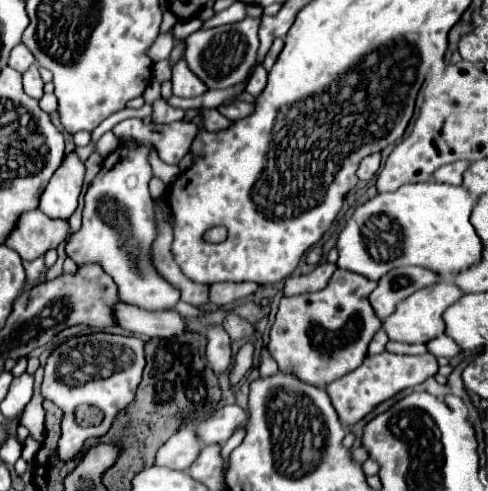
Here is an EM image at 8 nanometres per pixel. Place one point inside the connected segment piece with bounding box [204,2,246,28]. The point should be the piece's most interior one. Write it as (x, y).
(236, 12)

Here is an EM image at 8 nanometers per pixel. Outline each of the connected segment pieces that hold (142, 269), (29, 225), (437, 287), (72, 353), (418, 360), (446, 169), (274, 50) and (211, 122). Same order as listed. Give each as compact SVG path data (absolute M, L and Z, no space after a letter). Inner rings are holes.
M128 118L114 126L118 138L130 140L130 146L118 146L108 158L104 158L102 170L92 180L84 196L82 228L70 234L66 240L66 256L78 266L100 264L102 270L112 276L118 286L118 298L128 304L136 304L146 310L166 310L180 300L180 290L170 286L158 270L152 266L152 242L156 240L156 212L154 200L148 192L148 182L152 178L152 166L148 162L150 150L158 152L162 162L179 164L188 154L198 126L194 122L170 122L156 124L144 122L140 118Z
M40 210L22 212L14 230L6 236L4 244L20 254L22 260L36 260L50 248L56 248L68 236L68 222L52 222Z
M440 282L440 284L432 284L426 286L422 290L416 290L414 294L410 294L408 298L404 298L396 310L382 322L382 328L386 332L386 336L390 340L396 342L404 342L404 344L426 344L432 338L444 334L444 322L442 322L442 314L448 306L452 306L458 298L460 298L460 290L456 290L456 286L452 286L452 282Z
M96 332L86 336L74 336L52 350L46 360L44 378L40 384L40 396L54 402L64 410L62 436L58 442L58 454L62 460L70 460L84 450L88 438L100 438L112 426L112 420L136 394L144 370L144 340L136 336L118 336L108 332ZM80 404L98 406L104 412L100 426L82 428L74 420L74 408Z
M382 352L376 356L366 356L362 366L346 374L344 378L338 378L326 386L326 392L330 400L334 402L334 410L344 426L352 426L360 422L366 414L370 414L378 404L392 398L400 390L412 388L428 380L438 372L438 362L432 354L420 354L420 356L398 356L390 352Z
M452 162L452 164L446 164L442 168L438 168L434 174L432 174L432 180L436 182L444 182L444 184L454 184L454 186L460 186L462 184L462 172L468 168L470 162Z
M276 38L276 40L274 40L274 44L272 44L272 48L270 48L270 52L266 54L266 60L264 60L264 68L266 68L266 70L270 70L270 68L274 66L274 62L276 62L276 58L278 58L278 54L280 54L282 46L284 46L284 40Z
M202 110L202 116L204 116L204 126L210 132L220 132L232 126L232 120L224 118L218 110Z

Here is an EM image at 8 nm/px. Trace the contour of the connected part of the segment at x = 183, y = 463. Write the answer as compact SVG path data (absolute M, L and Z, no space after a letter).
M190 428L178 430L164 442L156 452L156 466L172 468L172 470L186 470L192 460L196 460L196 454L202 450L202 444L196 442L196 434L192 434Z

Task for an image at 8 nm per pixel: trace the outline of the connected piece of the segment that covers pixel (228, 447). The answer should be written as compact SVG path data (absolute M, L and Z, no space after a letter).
M238 426L234 432L232 432L232 436L226 440L226 444L222 446L222 450L224 450L224 458L228 460L228 454L242 442L242 438L244 438L244 426Z

